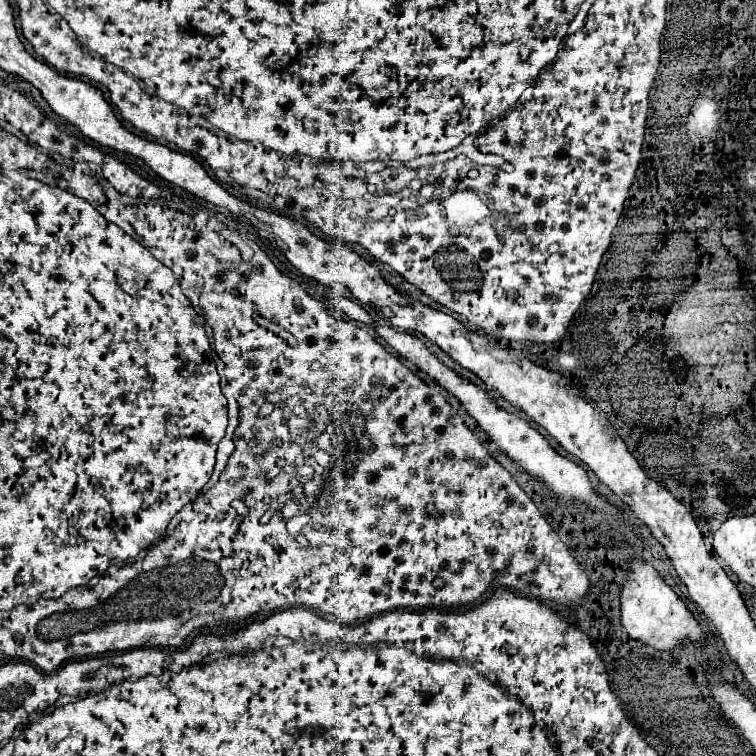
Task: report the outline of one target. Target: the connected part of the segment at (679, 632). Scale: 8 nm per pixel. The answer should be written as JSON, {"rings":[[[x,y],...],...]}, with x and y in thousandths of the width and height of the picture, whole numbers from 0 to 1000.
{"rings":[[[840,741],[832,754],[835,759],[821,780],[821,823],[835,844],[853,849],[869,860],[893,860],[909,847],[930,847],[930,833],[919,823],[917,812],[877,770],[864,749],[853,746],[851,741]]]}

